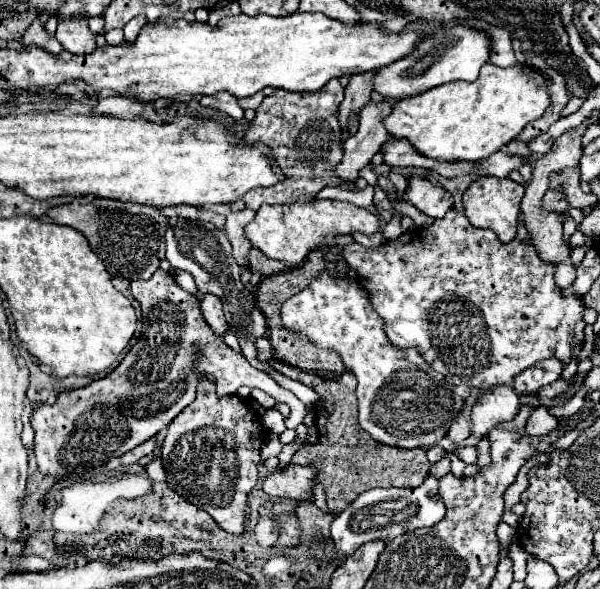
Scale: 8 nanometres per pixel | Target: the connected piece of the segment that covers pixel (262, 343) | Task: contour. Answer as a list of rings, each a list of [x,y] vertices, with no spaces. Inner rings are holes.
[[[265,336],[265,338],[257,338],[255,346],[257,346],[257,360],[259,360],[261,364],[269,366],[269,368],[271,368],[271,372],[275,372],[275,368],[269,364],[271,360],[277,360],[277,358],[275,358],[275,354],[273,354],[273,348],[271,348],[269,338],[267,338],[267,336]]]

